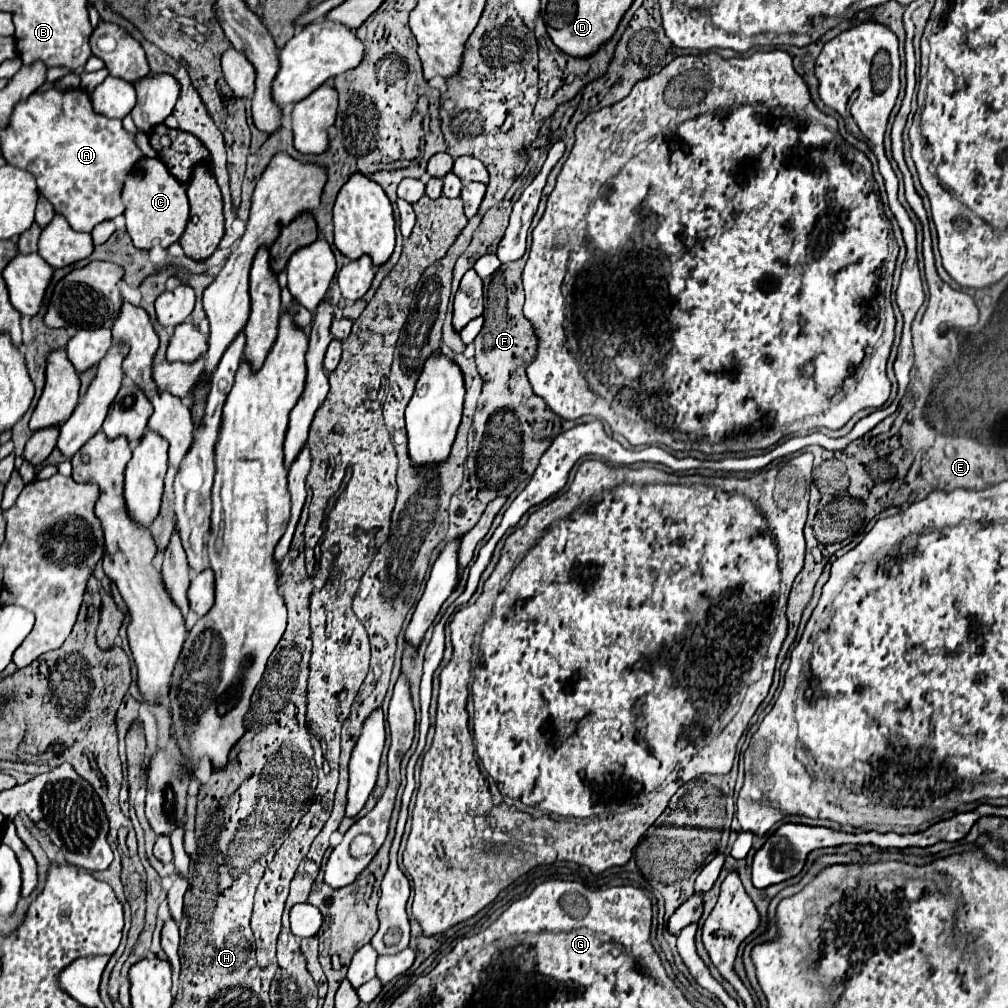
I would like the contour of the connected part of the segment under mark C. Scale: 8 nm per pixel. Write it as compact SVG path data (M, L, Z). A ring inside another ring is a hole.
M141 157L133 173L129 173L125 179L121 199L125 201L123 215L127 221L129 237L137 249L151 249L151 243L155 239L161 241L161 247L169 247L171 243L179 241L189 219L189 201L185 197L185 183L177 181L177 177L169 173L161 159Z

